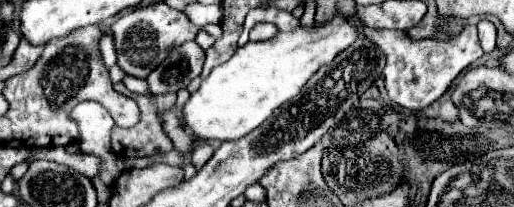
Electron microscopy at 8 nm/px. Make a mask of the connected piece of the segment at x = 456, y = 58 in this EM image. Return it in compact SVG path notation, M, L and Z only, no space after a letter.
M362 27L362 33L372 39L386 55L386 67L384 67L384 85L388 91L388 97L412 111L420 111L434 103L448 87L450 83L466 69L470 63L474 63L478 57L482 57L482 47L478 41L476 27L466 27L458 37L454 39L422 39L414 41L406 37L404 31L390 31L390 29L378 29Z

